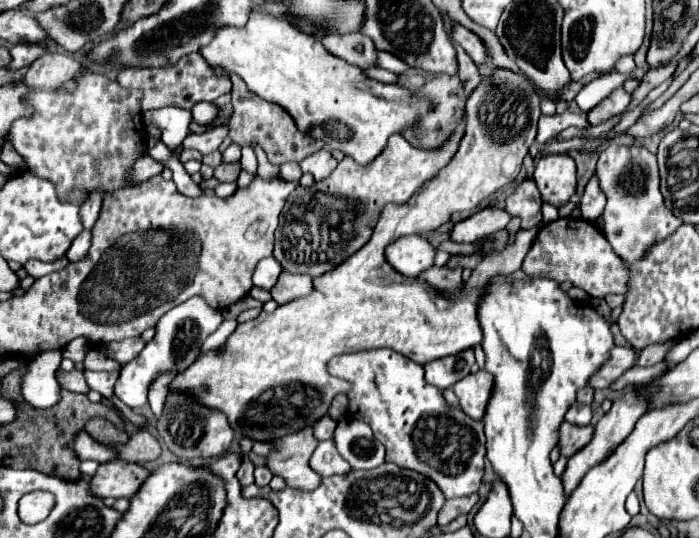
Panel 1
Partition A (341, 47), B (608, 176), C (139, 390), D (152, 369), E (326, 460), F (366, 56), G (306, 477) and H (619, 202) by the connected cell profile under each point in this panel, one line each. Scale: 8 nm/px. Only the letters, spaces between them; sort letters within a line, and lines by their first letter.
A F
B H
C D
E
G

